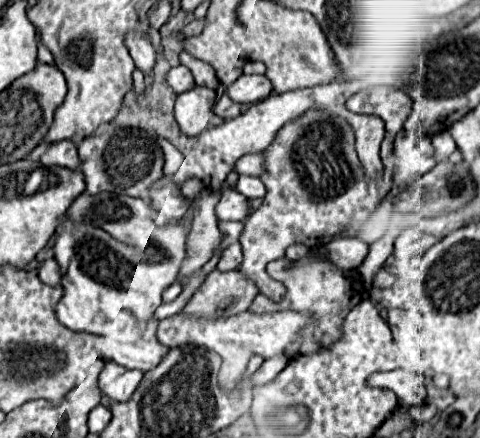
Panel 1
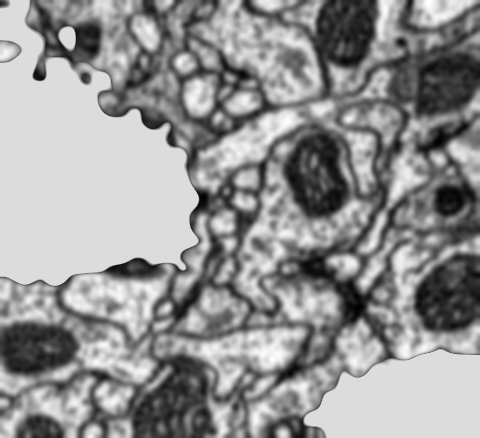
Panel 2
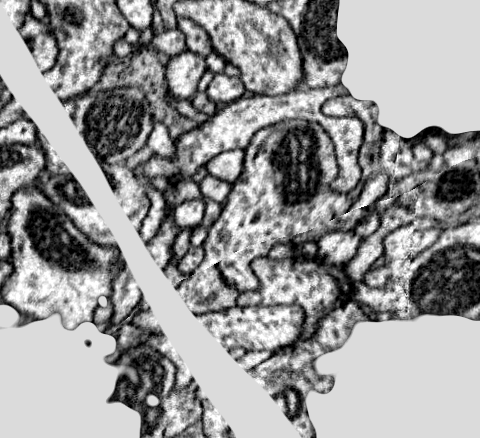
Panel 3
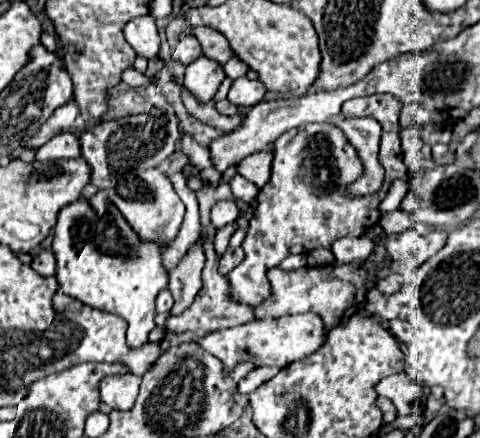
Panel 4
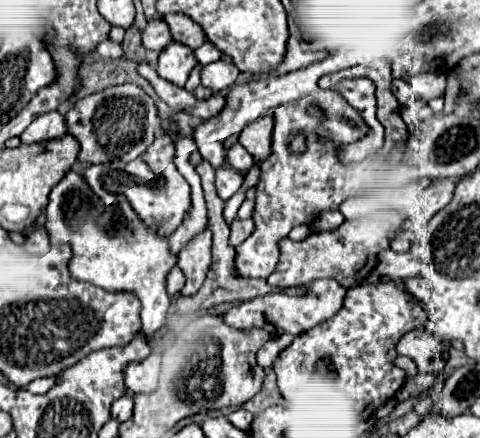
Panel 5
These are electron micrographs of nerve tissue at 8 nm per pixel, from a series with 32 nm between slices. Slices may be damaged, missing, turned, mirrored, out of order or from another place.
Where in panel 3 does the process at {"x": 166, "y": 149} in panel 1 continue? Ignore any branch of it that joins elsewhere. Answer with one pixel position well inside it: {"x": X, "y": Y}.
{"x": 159, "y": 142}

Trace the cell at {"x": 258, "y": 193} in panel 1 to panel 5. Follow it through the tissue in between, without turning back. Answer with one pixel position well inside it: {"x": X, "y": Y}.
{"x": 240, "y": 157}

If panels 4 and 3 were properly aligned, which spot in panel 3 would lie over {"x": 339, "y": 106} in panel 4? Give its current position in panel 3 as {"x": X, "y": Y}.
{"x": 320, "y": 105}

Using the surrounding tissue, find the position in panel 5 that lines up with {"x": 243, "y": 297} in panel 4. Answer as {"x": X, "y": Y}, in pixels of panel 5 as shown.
{"x": 255, "y": 267}

